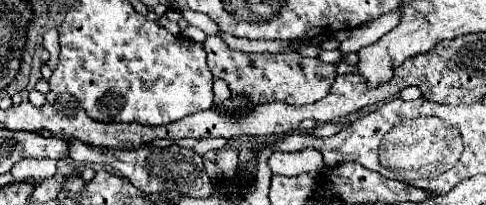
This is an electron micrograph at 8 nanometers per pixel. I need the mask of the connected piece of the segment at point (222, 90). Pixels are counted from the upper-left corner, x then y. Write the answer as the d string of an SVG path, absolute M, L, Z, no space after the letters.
M215 78L215 80L213 80L213 94L215 94L215 100L217 100L217 102L225 102L225 100L231 96L227 82L221 80L221 78Z

